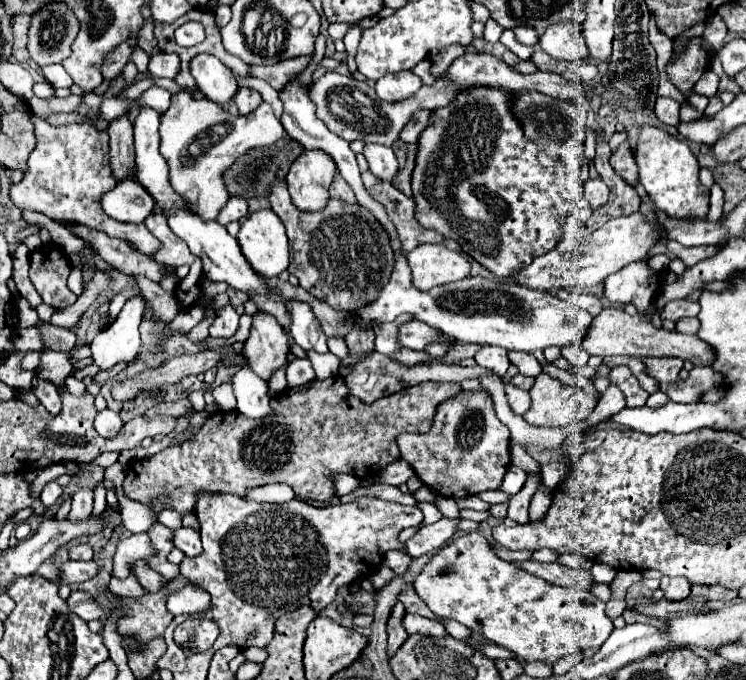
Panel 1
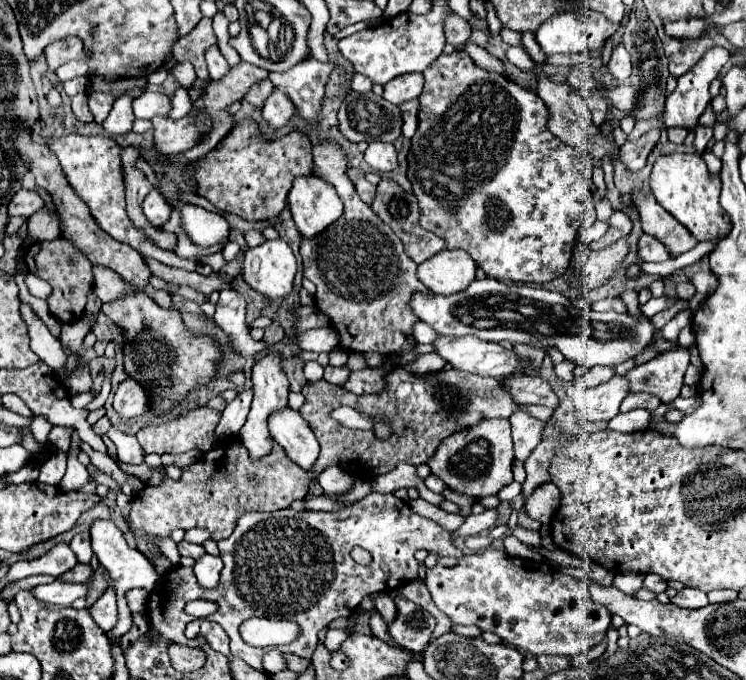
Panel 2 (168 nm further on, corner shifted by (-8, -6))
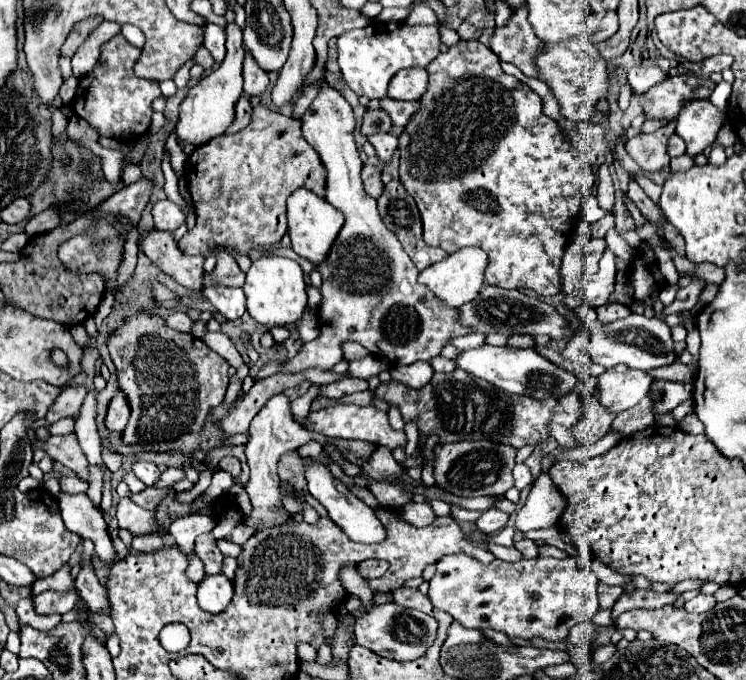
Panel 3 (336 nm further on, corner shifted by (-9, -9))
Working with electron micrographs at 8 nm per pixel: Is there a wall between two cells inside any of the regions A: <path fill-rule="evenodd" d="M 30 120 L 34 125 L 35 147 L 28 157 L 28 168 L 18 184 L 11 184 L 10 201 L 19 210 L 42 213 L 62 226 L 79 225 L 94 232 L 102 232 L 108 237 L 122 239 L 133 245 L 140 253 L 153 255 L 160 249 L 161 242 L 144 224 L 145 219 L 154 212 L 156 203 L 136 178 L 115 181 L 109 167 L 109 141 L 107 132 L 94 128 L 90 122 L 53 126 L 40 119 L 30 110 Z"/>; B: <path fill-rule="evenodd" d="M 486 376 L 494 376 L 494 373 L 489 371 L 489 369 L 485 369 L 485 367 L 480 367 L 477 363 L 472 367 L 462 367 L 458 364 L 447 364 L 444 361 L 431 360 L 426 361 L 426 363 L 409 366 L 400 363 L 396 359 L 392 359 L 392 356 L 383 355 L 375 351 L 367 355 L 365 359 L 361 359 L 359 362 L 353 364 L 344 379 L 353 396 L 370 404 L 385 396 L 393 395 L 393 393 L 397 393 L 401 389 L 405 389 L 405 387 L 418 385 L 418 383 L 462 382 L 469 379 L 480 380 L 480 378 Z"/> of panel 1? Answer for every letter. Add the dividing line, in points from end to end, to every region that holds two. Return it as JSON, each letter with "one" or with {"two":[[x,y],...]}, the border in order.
{"A":{"two":[[118,181],[99,199],[101,207],[112,218],[117,220],[143,223]]},"B":"one"}

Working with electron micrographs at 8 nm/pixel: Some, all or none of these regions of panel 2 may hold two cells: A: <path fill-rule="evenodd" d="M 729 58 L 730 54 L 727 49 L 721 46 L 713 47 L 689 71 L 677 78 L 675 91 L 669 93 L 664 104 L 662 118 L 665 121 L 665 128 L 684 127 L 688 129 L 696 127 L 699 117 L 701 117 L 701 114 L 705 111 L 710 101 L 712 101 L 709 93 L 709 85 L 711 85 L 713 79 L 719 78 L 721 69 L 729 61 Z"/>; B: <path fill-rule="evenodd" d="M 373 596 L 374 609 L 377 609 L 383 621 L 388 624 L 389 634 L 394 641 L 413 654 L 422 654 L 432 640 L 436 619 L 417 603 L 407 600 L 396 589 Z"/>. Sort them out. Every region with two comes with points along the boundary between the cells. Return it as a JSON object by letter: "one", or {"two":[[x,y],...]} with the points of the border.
{"A":"one","B":{"two":[[388,592],[396,607],[396,615],[388,624]]}}

